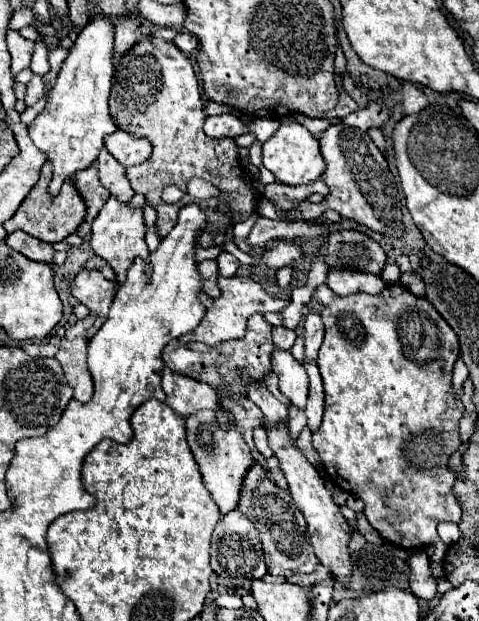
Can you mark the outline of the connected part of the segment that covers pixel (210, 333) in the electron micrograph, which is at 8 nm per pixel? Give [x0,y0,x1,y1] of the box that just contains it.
[180,275,288,345]

